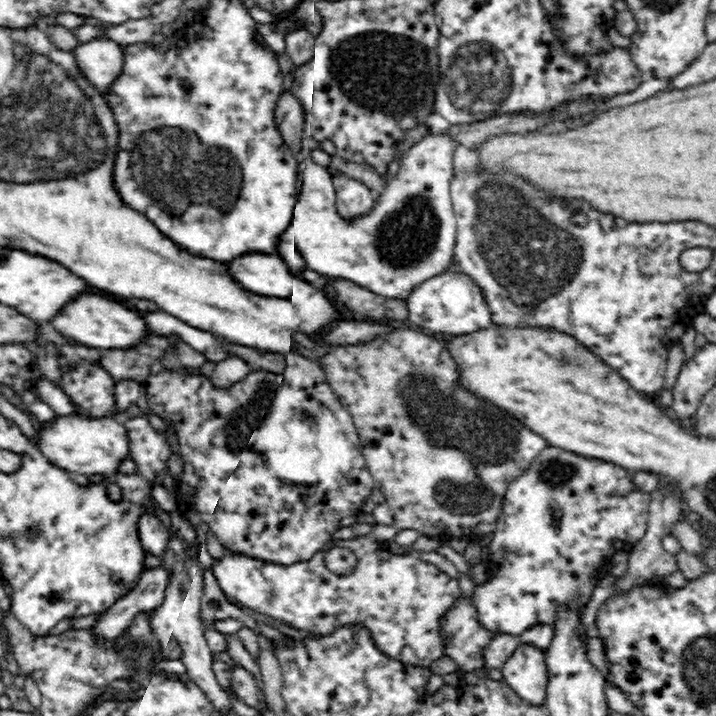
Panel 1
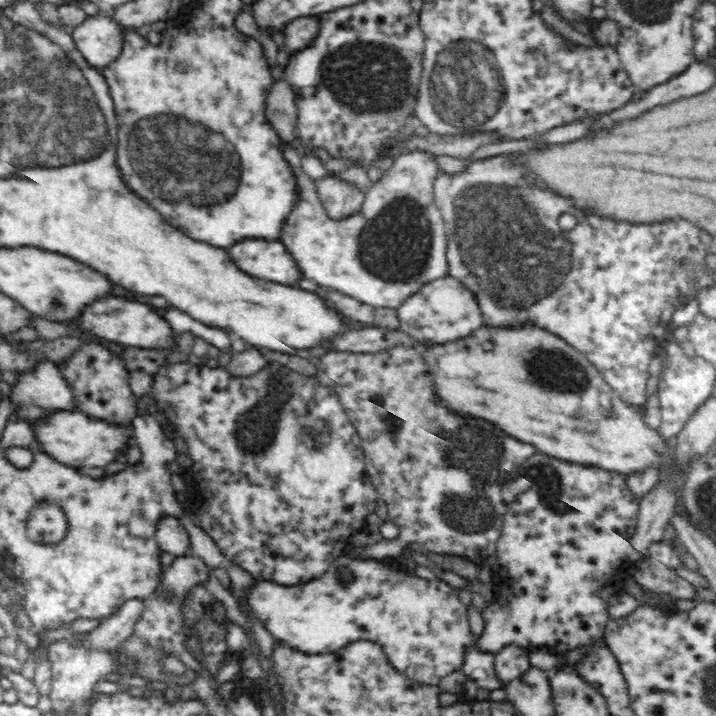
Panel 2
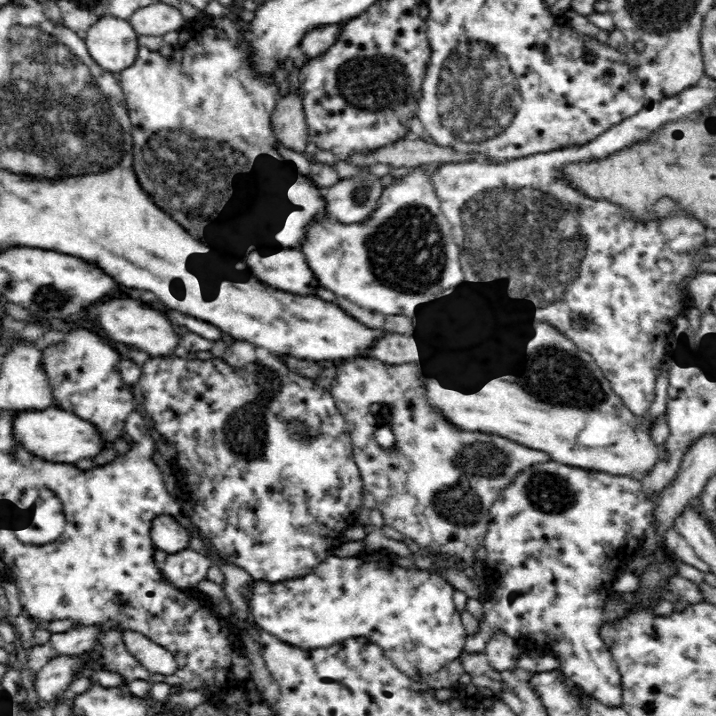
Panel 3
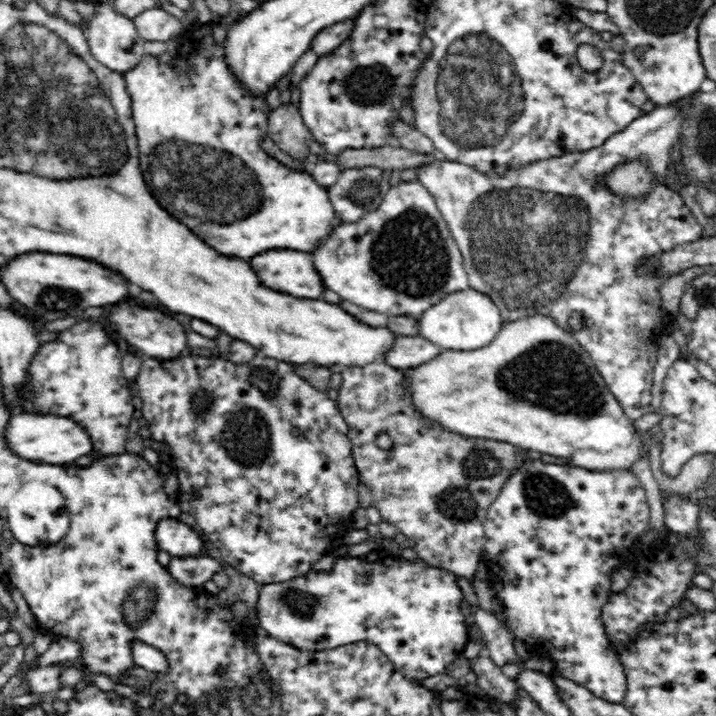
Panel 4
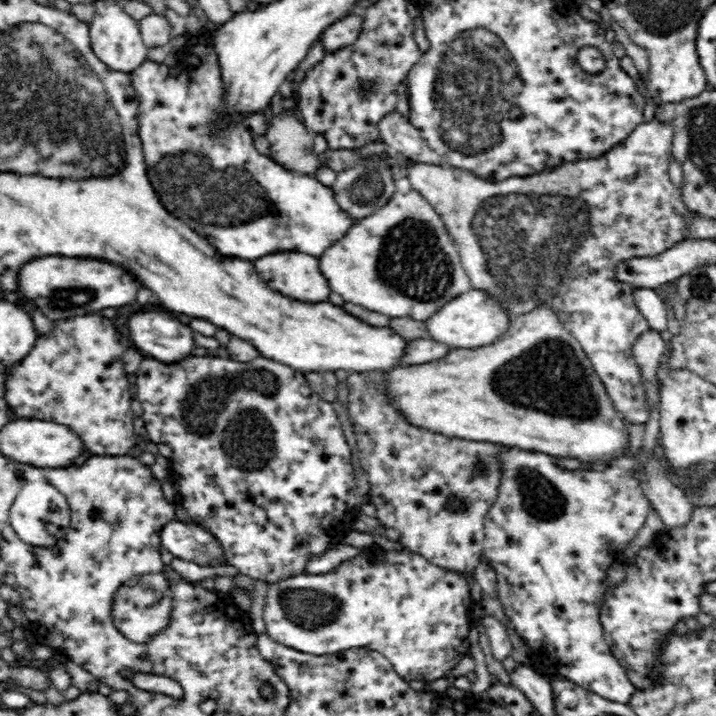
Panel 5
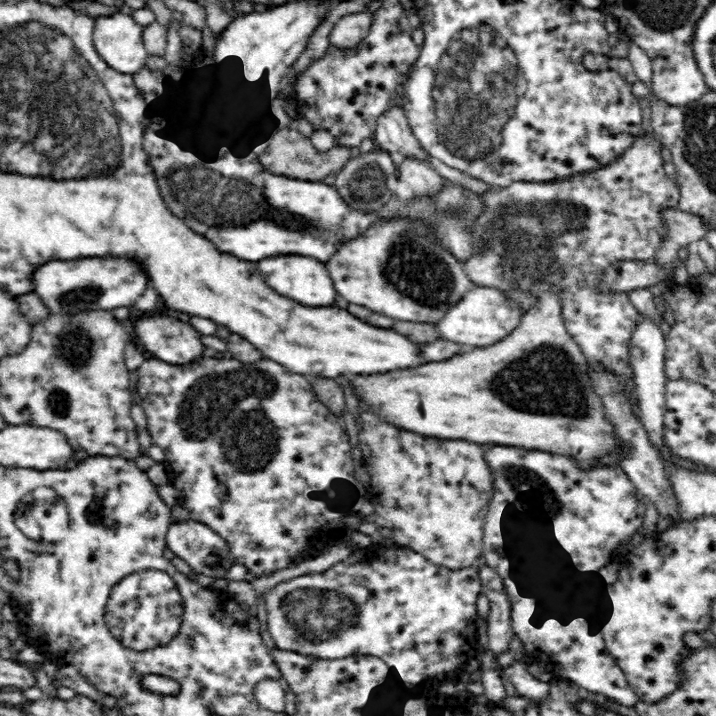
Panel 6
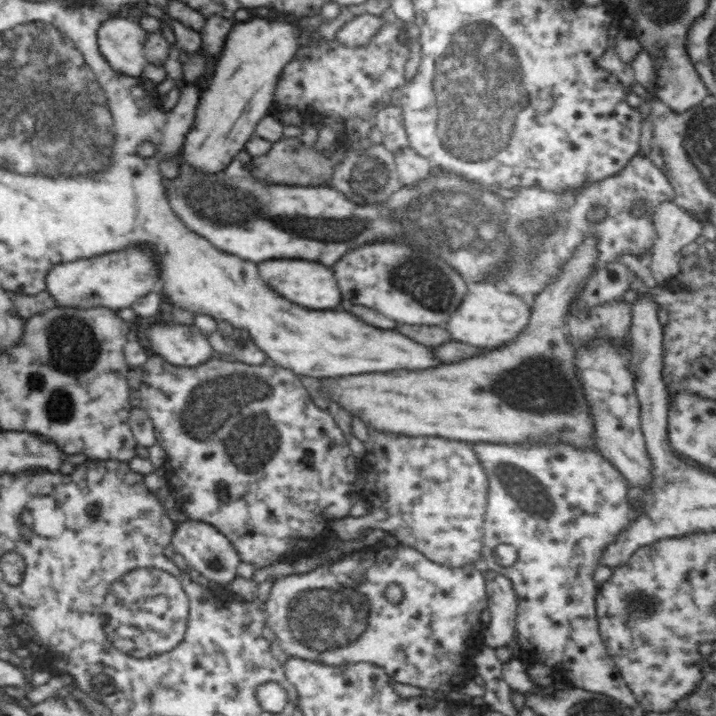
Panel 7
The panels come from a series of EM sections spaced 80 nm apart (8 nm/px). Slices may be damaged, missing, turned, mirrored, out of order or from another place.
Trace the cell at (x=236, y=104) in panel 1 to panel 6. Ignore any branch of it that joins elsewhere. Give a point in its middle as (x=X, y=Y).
(x=248, y=212)

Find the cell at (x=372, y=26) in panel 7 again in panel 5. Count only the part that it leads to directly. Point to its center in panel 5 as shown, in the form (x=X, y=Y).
(x=345, y=32)

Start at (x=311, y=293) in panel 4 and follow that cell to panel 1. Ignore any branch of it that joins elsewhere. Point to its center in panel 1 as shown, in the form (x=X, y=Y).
(x=264, y=275)

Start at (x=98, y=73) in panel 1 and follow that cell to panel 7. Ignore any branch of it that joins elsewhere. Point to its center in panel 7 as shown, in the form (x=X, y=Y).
(x=122, y=41)

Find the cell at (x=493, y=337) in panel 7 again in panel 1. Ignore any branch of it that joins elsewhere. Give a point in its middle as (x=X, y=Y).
(x=451, y=303)

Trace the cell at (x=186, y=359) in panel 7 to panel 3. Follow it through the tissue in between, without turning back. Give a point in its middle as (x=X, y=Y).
(x=126, y=321)

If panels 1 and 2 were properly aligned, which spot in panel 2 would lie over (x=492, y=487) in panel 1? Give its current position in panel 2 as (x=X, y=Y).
(x=499, y=505)

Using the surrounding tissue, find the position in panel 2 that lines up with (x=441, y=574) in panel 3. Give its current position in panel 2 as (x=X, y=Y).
(x=451, y=580)

